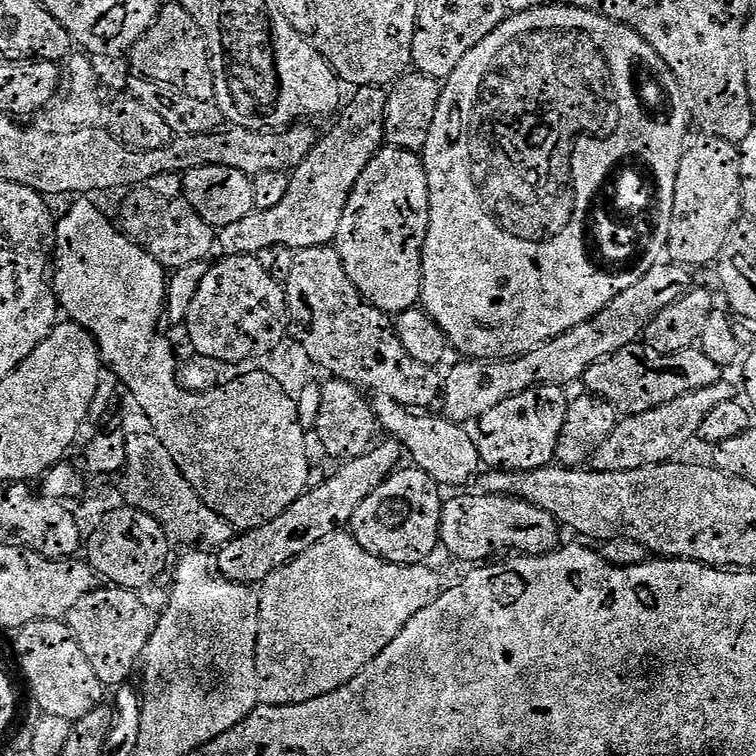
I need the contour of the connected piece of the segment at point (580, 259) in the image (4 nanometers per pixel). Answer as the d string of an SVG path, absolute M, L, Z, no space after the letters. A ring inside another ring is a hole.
M552 2L547 8L531 8L525 12L509 15L489 36L482 38L482 42L478 42L478 46L474 46L474 50L470 50L470 54L466 54L466 58L462 58L462 62L458 62L454 74L443 81L441 88L444 89L439 89L438 92L434 122L430 126L430 138L426 138L426 146L422 153L428 189L430 190L430 222L422 254L422 278L424 281L420 291L420 304L428 313L428 317L444 331L444 337L448 339L449 345L455 351L457 348L461 352L459 354L461 357L486 361L511 360L523 356L525 352L533 352L538 346L566 334L574 326L586 322L594 314L601 312L611 302L613 296L622 294L622 290L630 290L630 286L634 286L634 282L638 282L638 278L644 276L644 268L638 266L635 259L628 262L628 268L616 268L615 262L600 262L600 256L584 256L582 251L582 221L584 220L584 212L588 212L588 204L592 204L592 196L596 196L596 192L600 192L600 188L604 188L604 192L608 192L608 184L604 184L604 180L608 180L608 176L612 176L612 164L616 164L616 155L632 152L632 148L644 148L644 136L648 136L647 130L650 128L652 130L651 168L656 168L656 180L660 180L660 228L657 229L657 232L652 232L652 243L646 253L647 267L653 268L665 259L672 215L674 214L674 186L678 170L681 169L681 160L684 157L686 129L656 128L649 126L647 122L642 120L638 110L642 97L638 91L637 81L632 81L632 67L635 66L636 60L648 64L651 79L664 80L669 91L676 94L678 110L686 107L684 94L679 91L675 74L661 55L654 50L654 46L650 46L650 42L646 42L634 29L627 28L624 24L614 22L596 12L588 12L585 8L568 8L562 2ZM548 32L581 32L582 35L589 36L600 47L600 52L608 59L608 64L602 57L592 56L585 64L576 64L571 68L570 65L564 64L563 46ZM616 119L620 119L624 123L624 128L611 128L608 125L608 120Z

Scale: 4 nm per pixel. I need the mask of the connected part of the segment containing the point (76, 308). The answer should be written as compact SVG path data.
M80 198L77 204L72 204L68 208L68 213L63 217L62 215L57 219L56 222L56 246L54 249L54 289L55 295L59 304L59 307L62 309L63 315L64 312L69 321L73 324L77 324L78 326L82 326L83 328L91 334L94 338L94 342L98 346L98 350L100 352L106 352L103 348L120 348L120 352L124 350L124 352L144 352L142 348L146 348L146 344L150 344L150 352L156 352L156 344L158 342L162 342L162 344L167 344L170 342L169 337L167 335L162 334L161 330L156 329L156 327L160 324L160 316L165 315L165 299L168 295L168 283L169 281L166 279L166 270L161 266L156 259L151 256L148 252L144 251L140 245L130 239L128 235L126 235L119 227L116 228L111 224L110 221L107 220L106 217L103 216L102 213L99 212L98 209L95 208L94 205L91 204L91 199L88 198Z

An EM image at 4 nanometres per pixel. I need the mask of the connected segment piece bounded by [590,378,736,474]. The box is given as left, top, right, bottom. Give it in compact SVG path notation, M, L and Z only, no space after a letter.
M722 378L714 382L714 386L702 386L702 390L682 394L682 398L674 398L674 402L654 406L654 410L617 419L614 430L610 430L610 438L606 438L606 442L594 450L590 461L591 471L618 474L675 461L679 457L676 455L692 439L695 441L699 437L702 421L718 406L727 409L735 396L735 386L727 384L727 379Z

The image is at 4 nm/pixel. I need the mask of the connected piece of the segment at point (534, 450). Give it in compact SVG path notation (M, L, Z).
M538 384L514 398L506 398L494 410L486 410L474 428L480 463L498 472L525 472L547 468L556 460L558 434L566 422L570 403L565 389L558 384Z

